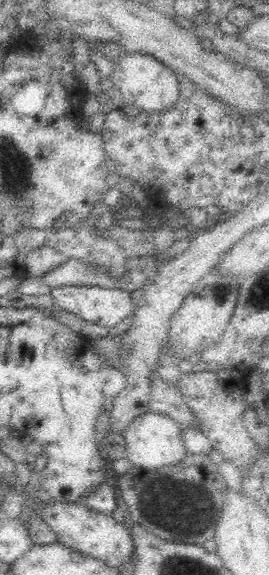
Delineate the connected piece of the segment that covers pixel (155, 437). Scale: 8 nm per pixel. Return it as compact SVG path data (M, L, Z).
M150 410L130 422L120 434L113 451L128 459L132 466L140 469L173 465L188 453L181 439L180 425L175 420L152 413Z

